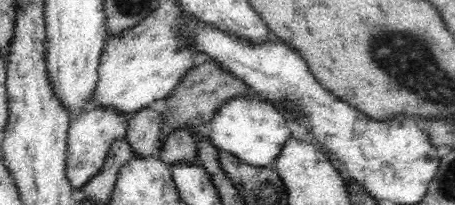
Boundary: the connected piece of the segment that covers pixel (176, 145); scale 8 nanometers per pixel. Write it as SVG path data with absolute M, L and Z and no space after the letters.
M186 127L172 131L158 152L158 157L168 166L177 162L178 159L196 158L198 138L193 134L194 127Z

